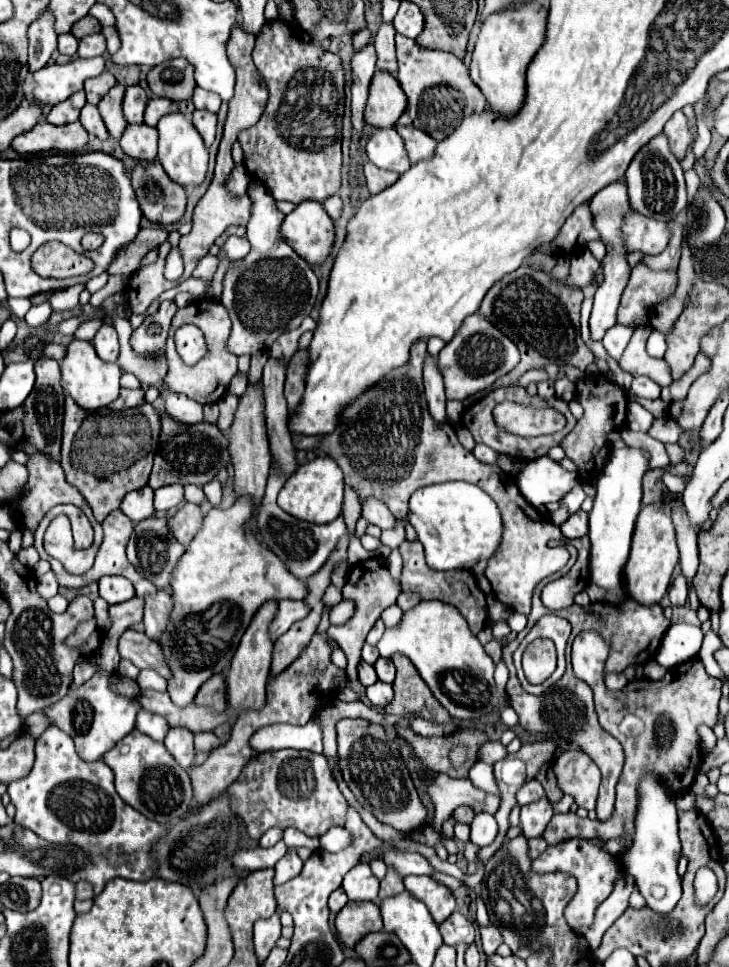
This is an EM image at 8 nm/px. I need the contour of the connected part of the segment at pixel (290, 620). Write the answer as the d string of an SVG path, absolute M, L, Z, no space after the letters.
M280 600L278 614L274 622L270 624L270 636L276 640L284 632L290 630L290 626L298 620L304 620L310 614L310 606L304 600Z

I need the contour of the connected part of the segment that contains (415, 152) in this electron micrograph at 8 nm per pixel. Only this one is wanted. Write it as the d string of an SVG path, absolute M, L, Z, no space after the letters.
M396 124L394 128L402 136L408 158L412 164L416 164L418 160L430 158L434 154L436 142L432 138L428 138L428 134L424 134L422 130L416 130L414 126L400 126L400 124Z

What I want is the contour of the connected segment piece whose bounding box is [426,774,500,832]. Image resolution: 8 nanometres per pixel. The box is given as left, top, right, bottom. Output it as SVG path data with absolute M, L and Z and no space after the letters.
M448 774L432 776L426 782L426 792L436 810L434 818L436 832L440 832L442 822L448 820L458 806L470 806L474 808L474 812L496 812L500 806L500 798L474 788L468 778L456 780L450 778Z

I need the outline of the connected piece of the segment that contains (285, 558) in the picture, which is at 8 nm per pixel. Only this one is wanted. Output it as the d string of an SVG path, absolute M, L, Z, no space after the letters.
M276 476L268 478L264 506L260 510L260 534L262 534L264 544L286 564L286 568L288 568L290 574L294 574L300 580L308 580L312 574L316 574L326 564L326 560L330 558L332 550L336 548L340 536L346 534L348 530L344 530L342 516L336 522L322 524L322 526L308 524L308 522L302 522L298 518L292 518L290 514L286 514L276 504L276 494L274 492L280 492L282 486L284 486L282 478L276 478Z

